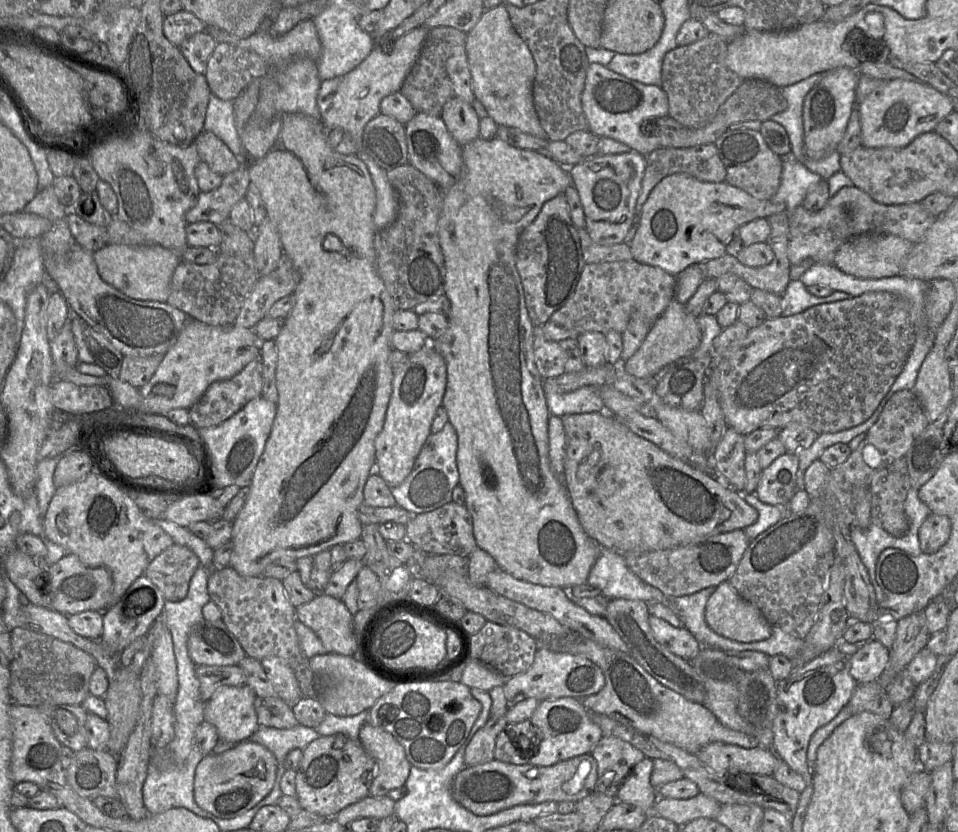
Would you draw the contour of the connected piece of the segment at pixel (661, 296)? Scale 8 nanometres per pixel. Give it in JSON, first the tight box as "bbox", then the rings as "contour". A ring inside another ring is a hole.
{"bbox":[550,259,677,334],"contour":[[[634,259],[586,264],[574,294],[550,317],[550,322],[578,334],[610,330],[622,333],[631,319],[640,319],[651,327],[675,300],[677,278],[663,269]]]}

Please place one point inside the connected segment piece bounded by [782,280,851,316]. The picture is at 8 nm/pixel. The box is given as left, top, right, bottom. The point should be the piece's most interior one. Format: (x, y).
(795, 299)

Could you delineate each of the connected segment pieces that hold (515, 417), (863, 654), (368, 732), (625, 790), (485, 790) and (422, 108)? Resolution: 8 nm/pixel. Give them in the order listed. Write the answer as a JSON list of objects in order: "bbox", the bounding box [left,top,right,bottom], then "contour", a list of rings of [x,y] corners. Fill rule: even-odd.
[{"bbox":[429,136,602,589],"contour":[[[498,136],[492,140],[477,138],[462,146],[463,168],[459,178],[448,189],[443,190],[443,206],[438,221],[438,236],[445,261],[445,294],[451,303],[446,332],[429,344],[444,358],[447,367],[447,382],[442,400],[442,407],[448,415],[448,422],[455,428],[457,434],[456,464],[459,473],[459,485],[465,494],[464,505],[469,511],[473,534],[477,547],[493,557],[499,569],[513,577],[542,585],[570,589],[573,586],[587,583],[587,578],[600,550],[602,549],[591,539],[581,527],[577,513],[572,506],[565,485],[551,471],[549,463],[548,410],[543,379],[539,374],[534,359],[534,325],[529,317],[520,276],[516,269],[516,248],[520,233],[536,218],[544,203],[551,198],[564,194],[566,188],[572,185],[569,171],[555,160],[541,155],[537,151],[514,147]]]},{"bbox":[849,639,890,683],"contour":[[[870,639],[849,656],[850,674],[857,683],[877,681],[889,658],[890,650],[876,639]]]},{"bbox":[358,723,412,797],"contour":[[[367,723],[361,727],[358,739],[376,762],[376,776],[369,794],[373,797],[386,796],[390,791],[404,786],[412,764],[393,735]]]},{"bbox":[616,757,659,813],"contour":[[[648,757],[637,763],[621,784],[616,801],[632,804],[652,813],[659,798],[650,782],[653,766],[653,759]]]},{"bbox":[451,753,598,816],"contour":[[[590,753],[551,766],[515,765],[494,759],[484,764],[466,766],[453,778],[451,793],[464,808],[483,816],[520,804],[578,802],[595,790],[597,775],[598,764]]]},{"bbox":[399,26,467,116],"contour":[[[440,26],[429,30],[414,66],[406,76],[399,91],[417,112],[440,116],[445,103],[455,96],[446,63],[457,46],[465,46],[467,33],[453,27]]]}]

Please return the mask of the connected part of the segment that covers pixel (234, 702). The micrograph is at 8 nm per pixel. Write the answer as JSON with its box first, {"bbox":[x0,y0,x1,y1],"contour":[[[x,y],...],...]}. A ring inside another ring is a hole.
{"bbox":[204,685,259,741],"contour":[[[248,685],[222,686],[206,702],[204,720],[212,724],[221,740],[247,741],[259,728],[254,708],[256,695]]]}

